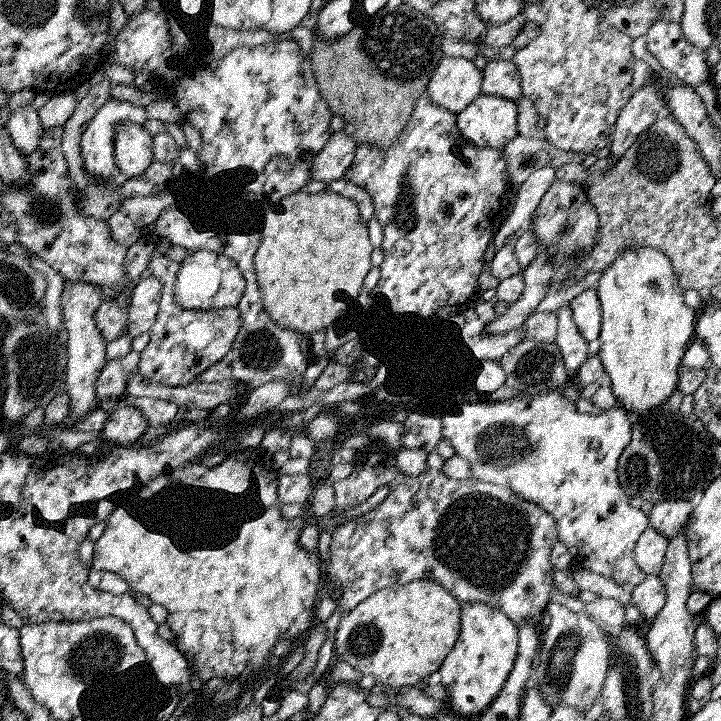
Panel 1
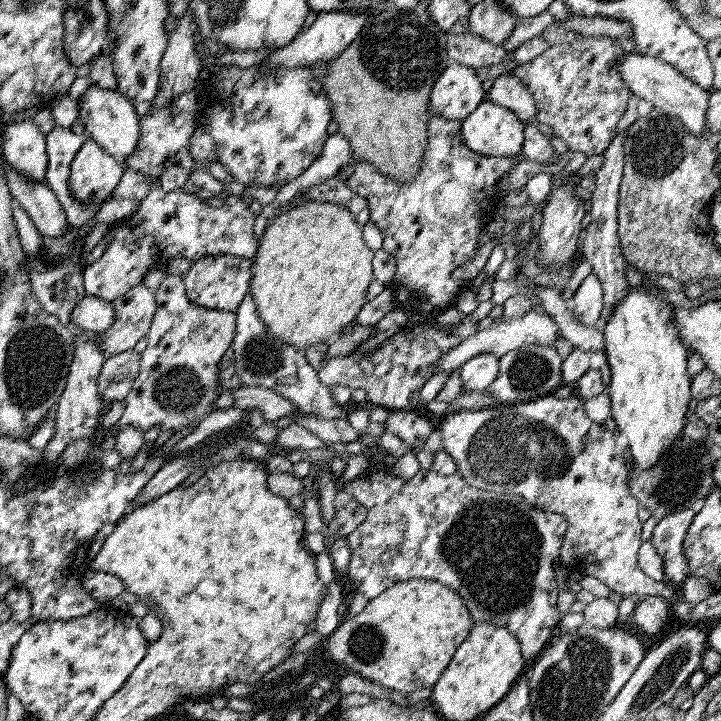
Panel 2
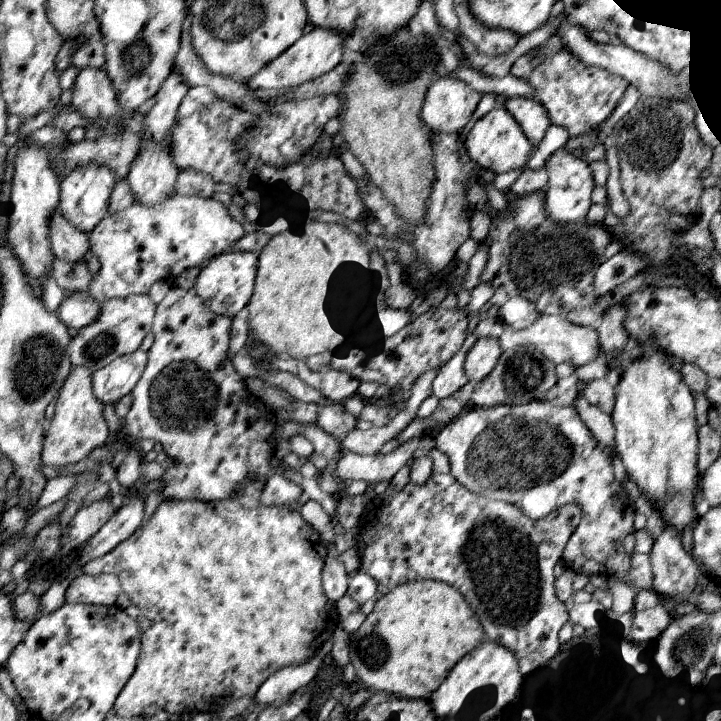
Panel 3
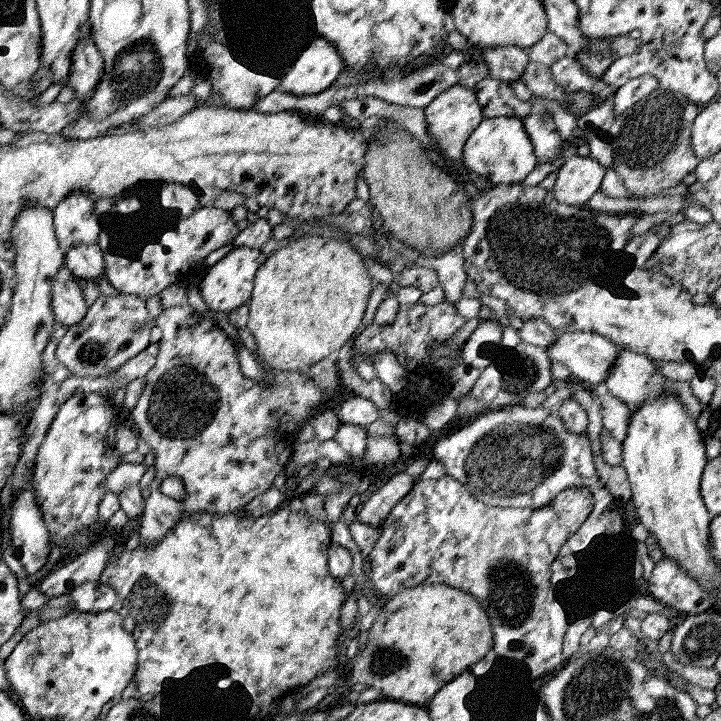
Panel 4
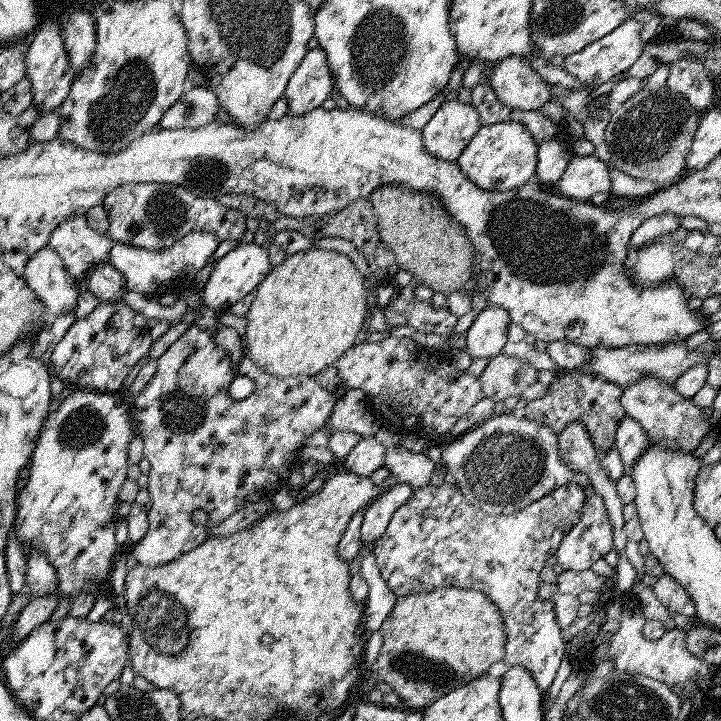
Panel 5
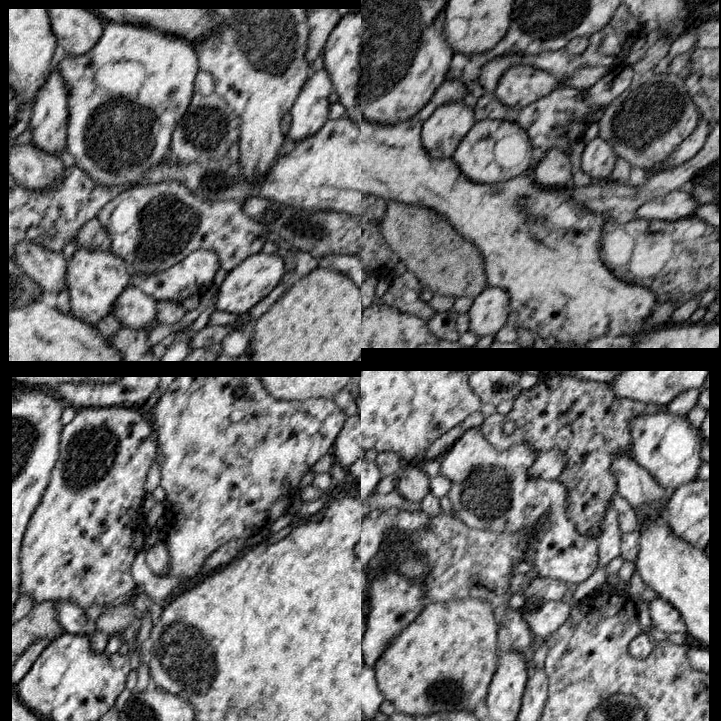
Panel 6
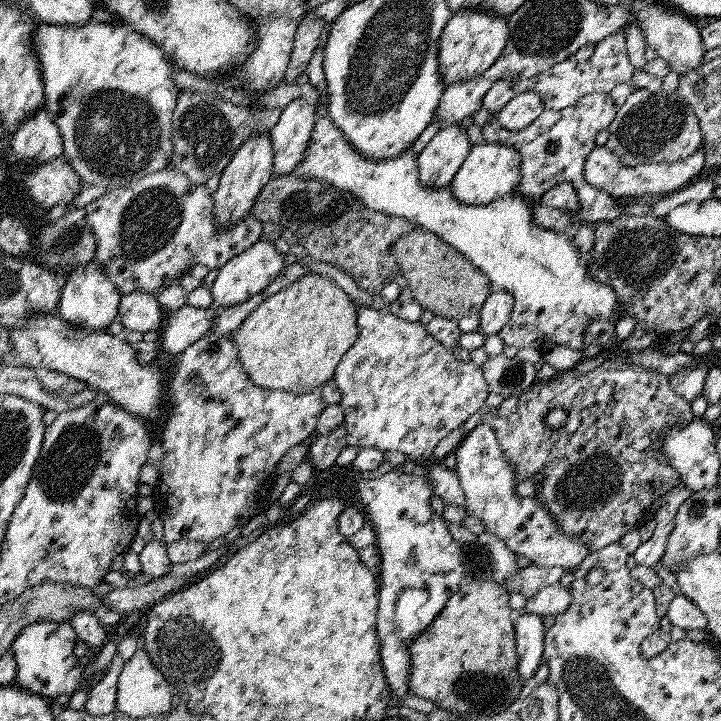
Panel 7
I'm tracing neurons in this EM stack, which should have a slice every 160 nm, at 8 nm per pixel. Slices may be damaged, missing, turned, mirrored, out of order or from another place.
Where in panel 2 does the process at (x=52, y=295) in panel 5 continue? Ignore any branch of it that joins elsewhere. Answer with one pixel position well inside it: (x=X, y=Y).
(x=93, y=315)

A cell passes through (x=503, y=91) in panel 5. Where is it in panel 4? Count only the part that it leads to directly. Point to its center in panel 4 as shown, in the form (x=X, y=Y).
(x=509, y=65)

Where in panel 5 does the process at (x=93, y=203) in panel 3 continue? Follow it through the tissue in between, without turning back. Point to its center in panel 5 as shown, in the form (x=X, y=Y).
(x=84, y=250)

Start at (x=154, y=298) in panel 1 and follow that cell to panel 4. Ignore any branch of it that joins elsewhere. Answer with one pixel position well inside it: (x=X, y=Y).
(x=116, y=329)

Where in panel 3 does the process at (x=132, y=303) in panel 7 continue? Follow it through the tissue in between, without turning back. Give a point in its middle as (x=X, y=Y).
(x=70, y=244)

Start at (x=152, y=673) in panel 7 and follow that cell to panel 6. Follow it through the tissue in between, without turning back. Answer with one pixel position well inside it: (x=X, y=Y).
(x=154, y=720)

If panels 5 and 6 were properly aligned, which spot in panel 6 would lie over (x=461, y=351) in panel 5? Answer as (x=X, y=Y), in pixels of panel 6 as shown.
(x=459, y=338)

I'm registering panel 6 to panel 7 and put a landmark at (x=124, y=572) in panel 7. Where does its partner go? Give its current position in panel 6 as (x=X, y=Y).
(x=136, y=588)

